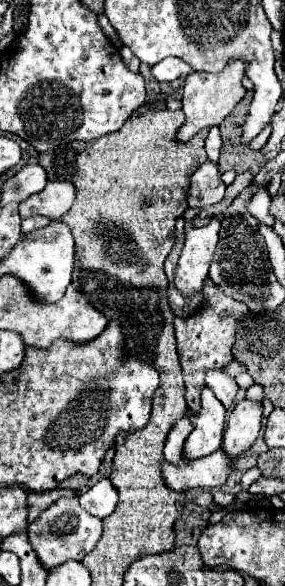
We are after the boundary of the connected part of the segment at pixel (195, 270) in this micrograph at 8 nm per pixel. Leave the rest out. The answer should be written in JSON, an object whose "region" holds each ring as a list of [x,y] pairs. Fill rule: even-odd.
{"region":[[[244,172],[244,174],[238,174],[236,180],[226,188],[226,196],[222,202],[214,204],[214,206],[208,206],[208,208],[188,208],[184,212],[184,220],[186,220],[186,240],[184,240],[184,248],[182,248],[182,254],[180,254],[180,260],[178,260],[178,266],[176,266],[176,272],[174,272],[174,286],[182,292],[182,294],[194,294],[194,292],[200,292],[202,286],[204,286],[204,278],[208,276],[208,268],[210,268],[210,260],[212,260],[212,254],[216,250],[216,244],[218,244],[218,230],[220,230],[220,220],[216,220],[220,214],[224,214],[224,210],[230,206],[230,202],[246,188],[250,186],[254,180],[254,176],[250,172]]]}

